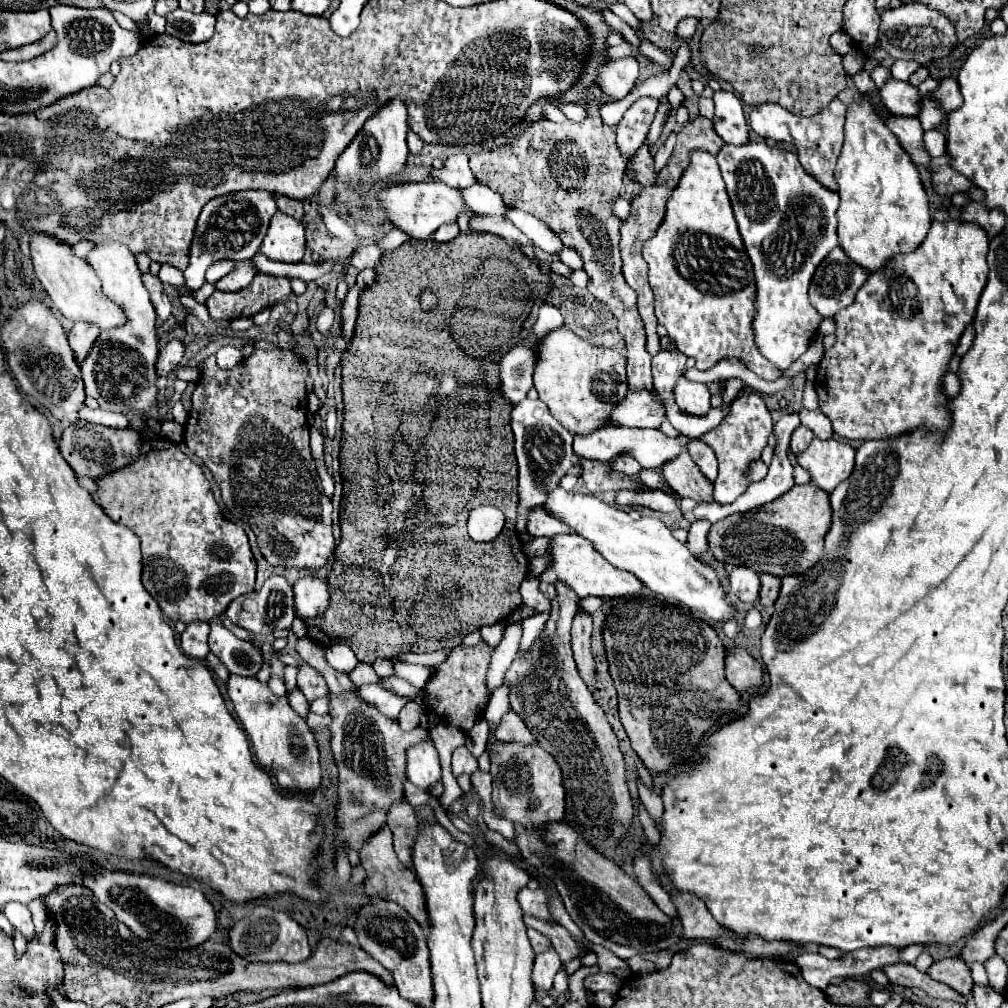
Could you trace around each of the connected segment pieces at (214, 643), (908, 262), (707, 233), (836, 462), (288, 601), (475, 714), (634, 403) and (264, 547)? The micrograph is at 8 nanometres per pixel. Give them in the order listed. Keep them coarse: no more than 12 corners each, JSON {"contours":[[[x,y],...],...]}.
{"contours":[[[220,622],[210,652],[238,676],[256,676],[264,658]],[[938,220],[834,316],[814,384],[842,438],[952,426],[942,378],[988,236]],[[712,154],[644,242],[658,324],[710,370],[754,342],[754,268]],[[816,438],[796,460],[832,492],[852,474],[856,450]],[[284,576],[234,598],[230,622],[268,636],[294,620]],[[486,642],[452,648],[422,690],[468,734],[490,702]],[[636,390],[610,422],[658,428],[666,406],[656,390]],[[208,356],[184,442],[268,564],[316,572],[332,502],[308,370]]]}

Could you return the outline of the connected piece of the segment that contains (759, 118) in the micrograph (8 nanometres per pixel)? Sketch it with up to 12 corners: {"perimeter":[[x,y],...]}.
{"perimeter":[[778,104],[750,112],[762,138],[792,142],[804,170],[838,192],[834,166],[846,106],[808,118]]}

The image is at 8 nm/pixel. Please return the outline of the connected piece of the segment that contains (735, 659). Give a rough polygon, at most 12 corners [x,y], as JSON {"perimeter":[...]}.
{"perimeter":[[744,648],[726,654],[726,680],[764,690],[764,668]]}

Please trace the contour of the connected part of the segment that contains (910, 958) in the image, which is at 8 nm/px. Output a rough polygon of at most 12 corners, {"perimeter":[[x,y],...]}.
{"perimeter":[[908,946],[900,950],[900,960],[914,964],[924,946]]}

